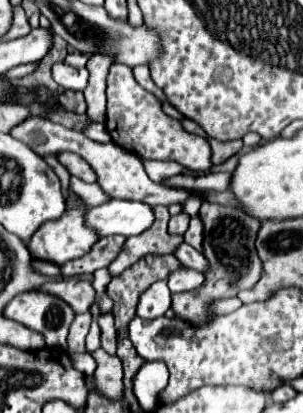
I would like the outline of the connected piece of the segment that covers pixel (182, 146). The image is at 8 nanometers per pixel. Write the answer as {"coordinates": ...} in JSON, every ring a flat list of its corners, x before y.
{"coordinates":[[113,64,107,74,107,118,105,128,115,144,135,152,137,156,153,160,175,160,187,170,205,172,211,168,211,148,209,142,201,136,189,134,183,130,181,122,167,116,161,108,161,102,141,88,133,78,133,70,125,64]]}

